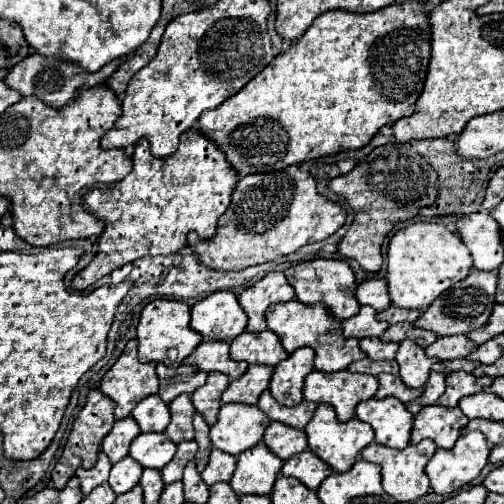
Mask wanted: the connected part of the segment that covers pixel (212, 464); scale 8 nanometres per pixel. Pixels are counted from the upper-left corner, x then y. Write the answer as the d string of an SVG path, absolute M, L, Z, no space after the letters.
M213 450L211 458L209 458L209 464L201 472L201 476L203 476L207 486L213 486L215 482L229 482L233 472L235 472L235 466L237 466L235 456L227 454L227 452L221 452L221 450Z

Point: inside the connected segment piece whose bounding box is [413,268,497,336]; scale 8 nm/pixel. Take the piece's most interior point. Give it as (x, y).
(465, 306)

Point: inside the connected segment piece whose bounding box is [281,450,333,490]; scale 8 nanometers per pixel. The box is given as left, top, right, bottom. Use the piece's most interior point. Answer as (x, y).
(310, 469)

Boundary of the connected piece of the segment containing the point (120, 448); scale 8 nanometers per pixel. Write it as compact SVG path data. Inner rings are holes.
M127 416L123 420L117 420L109 436L103 440L103 452L109 456L109 460L115 464L121 458L129 454L129 444L141 434L139 426L135 424L133 416Z

